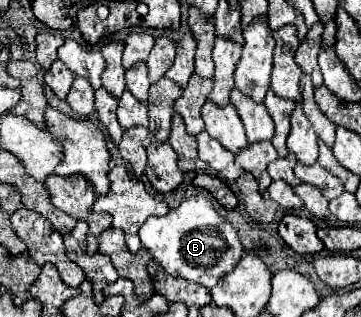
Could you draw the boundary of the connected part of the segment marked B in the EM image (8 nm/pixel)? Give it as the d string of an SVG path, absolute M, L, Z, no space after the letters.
M193 195L179 207L171 209L165 217L149 217L141 229L139 239L151 257L173 277L213 287L225 273L233 271L243 255L237 231L223 219L205 195Z

